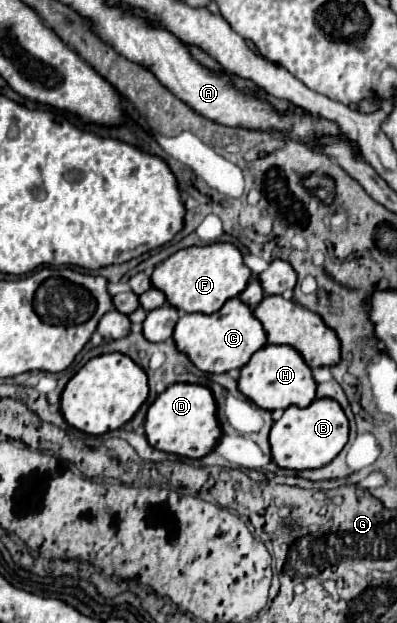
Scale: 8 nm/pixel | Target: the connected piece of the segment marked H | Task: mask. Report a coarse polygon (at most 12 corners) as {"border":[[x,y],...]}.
{"border":[[265,346],[239,390],[263,410],[309,406],[317,382],[291,346]]}

